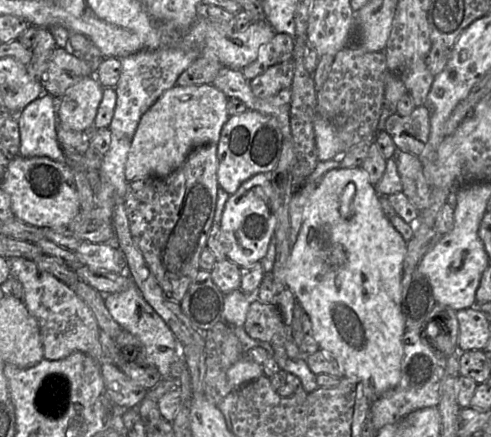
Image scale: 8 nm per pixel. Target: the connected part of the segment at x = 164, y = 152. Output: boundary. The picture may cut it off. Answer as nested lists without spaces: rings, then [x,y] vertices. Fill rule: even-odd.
[[[212,84],[175,86],[165,91],[139,122],[125,165],[128,183],[148,177],[166,177],[183,165],[193,149],[218,144],[221,131],[230,117],[227,111],[228,100],[229,98]]]

